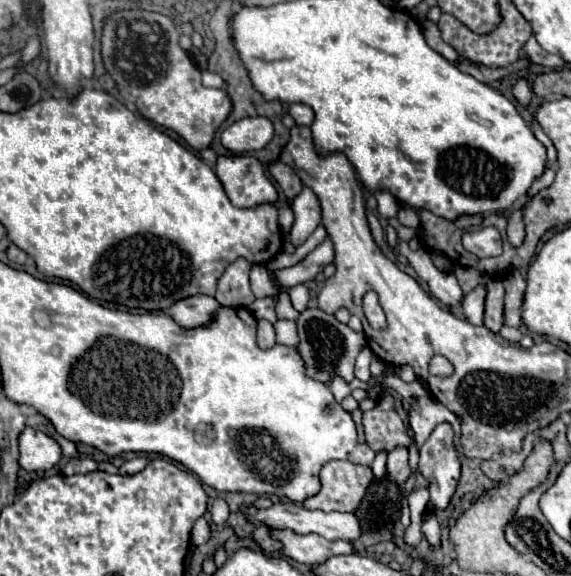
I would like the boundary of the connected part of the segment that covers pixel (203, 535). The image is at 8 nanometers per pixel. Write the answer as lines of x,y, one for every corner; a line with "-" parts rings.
198,518
194,528
192,528
192,544
200,546
210,538
210,526
206,522
206,518

